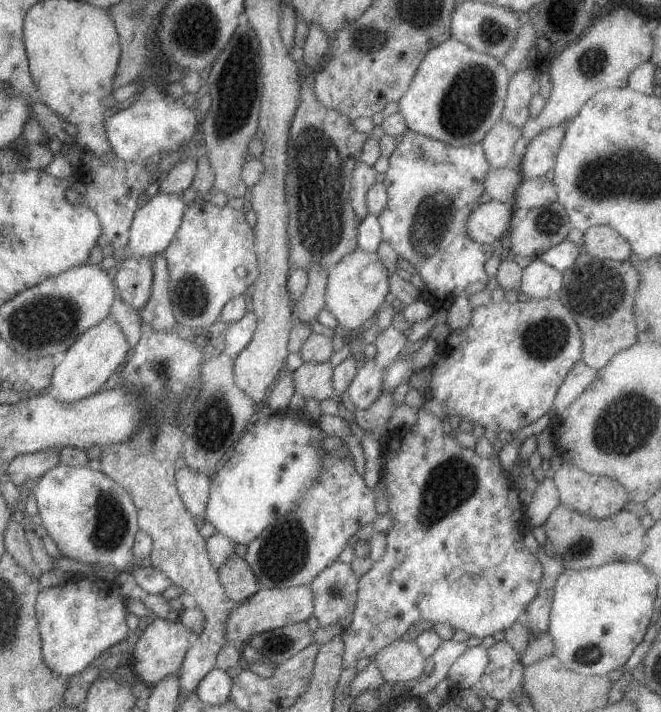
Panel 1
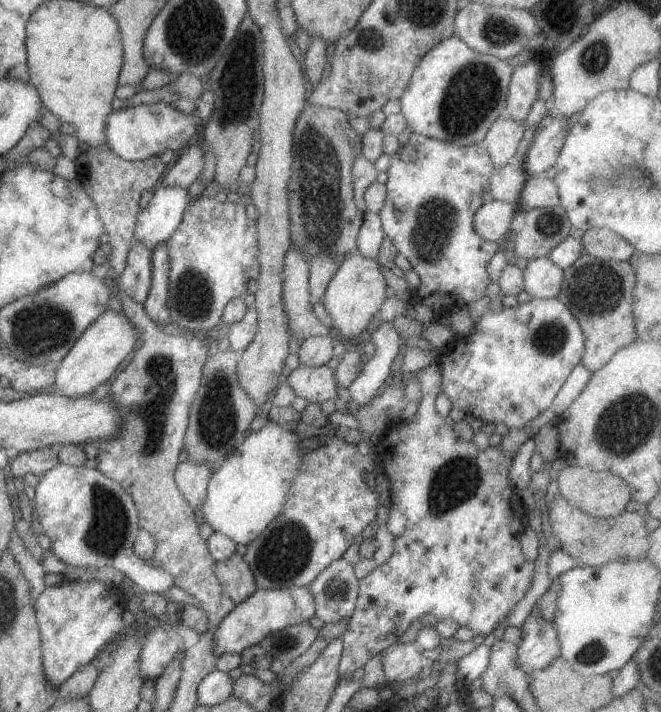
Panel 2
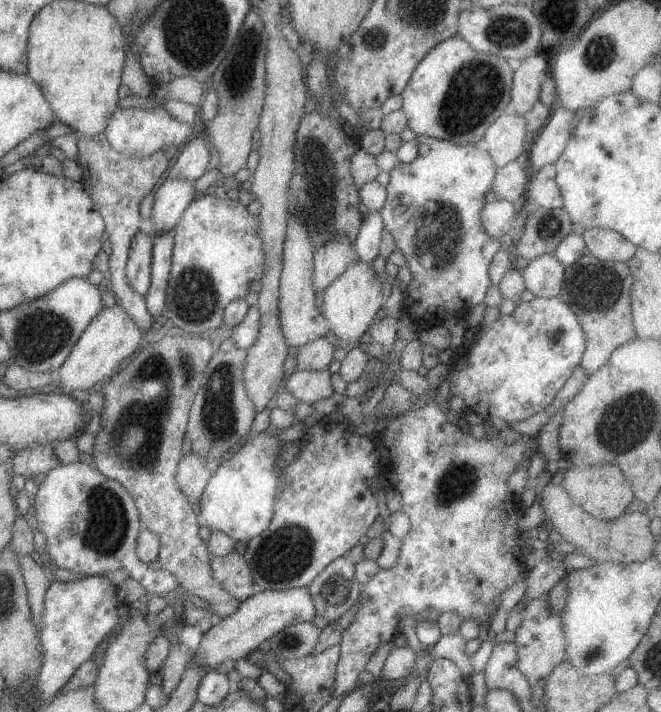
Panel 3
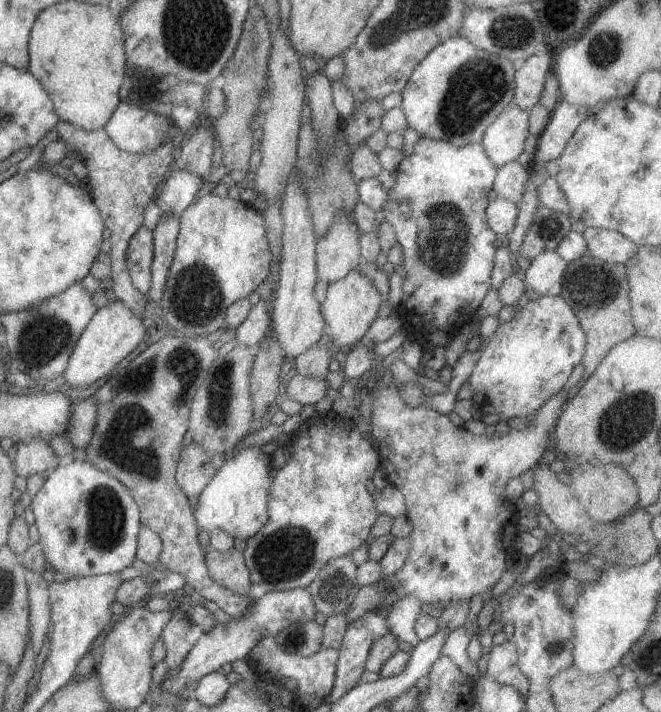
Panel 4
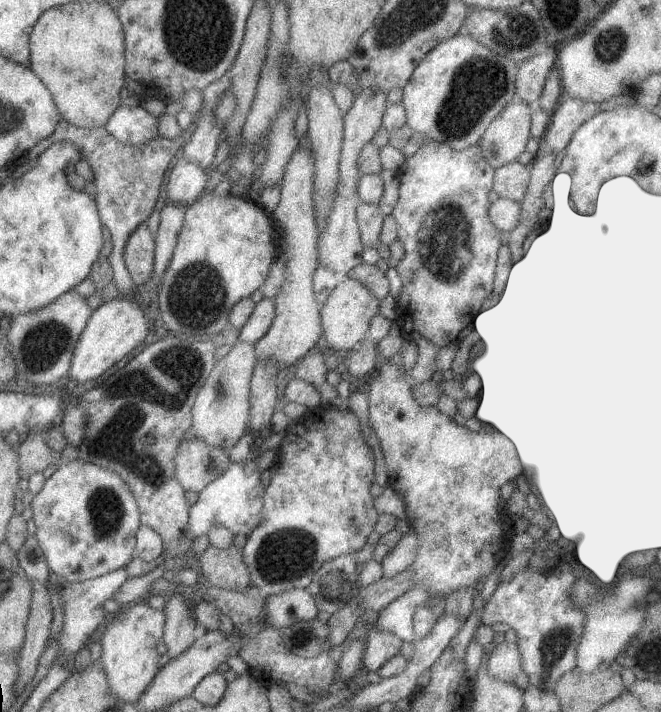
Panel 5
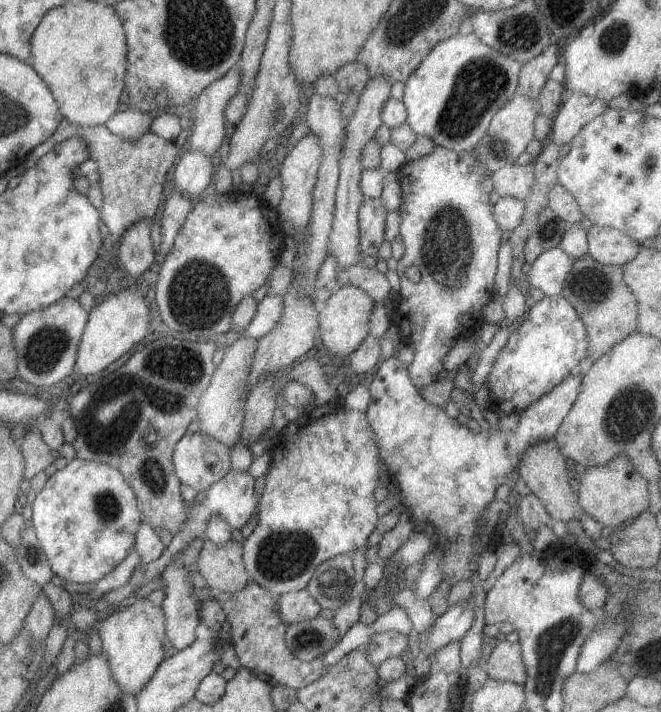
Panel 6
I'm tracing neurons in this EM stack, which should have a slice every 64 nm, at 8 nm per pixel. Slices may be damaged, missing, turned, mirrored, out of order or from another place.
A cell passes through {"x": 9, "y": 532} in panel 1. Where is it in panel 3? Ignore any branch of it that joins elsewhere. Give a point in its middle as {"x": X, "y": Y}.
{"x": 34, "y": 573}

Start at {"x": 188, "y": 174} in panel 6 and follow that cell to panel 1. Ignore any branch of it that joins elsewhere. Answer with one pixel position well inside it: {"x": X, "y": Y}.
{"x": 155, "y": 226}

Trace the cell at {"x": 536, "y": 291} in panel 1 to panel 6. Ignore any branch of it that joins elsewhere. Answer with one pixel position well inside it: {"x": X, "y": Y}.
{"x": 549, "y": 274}

